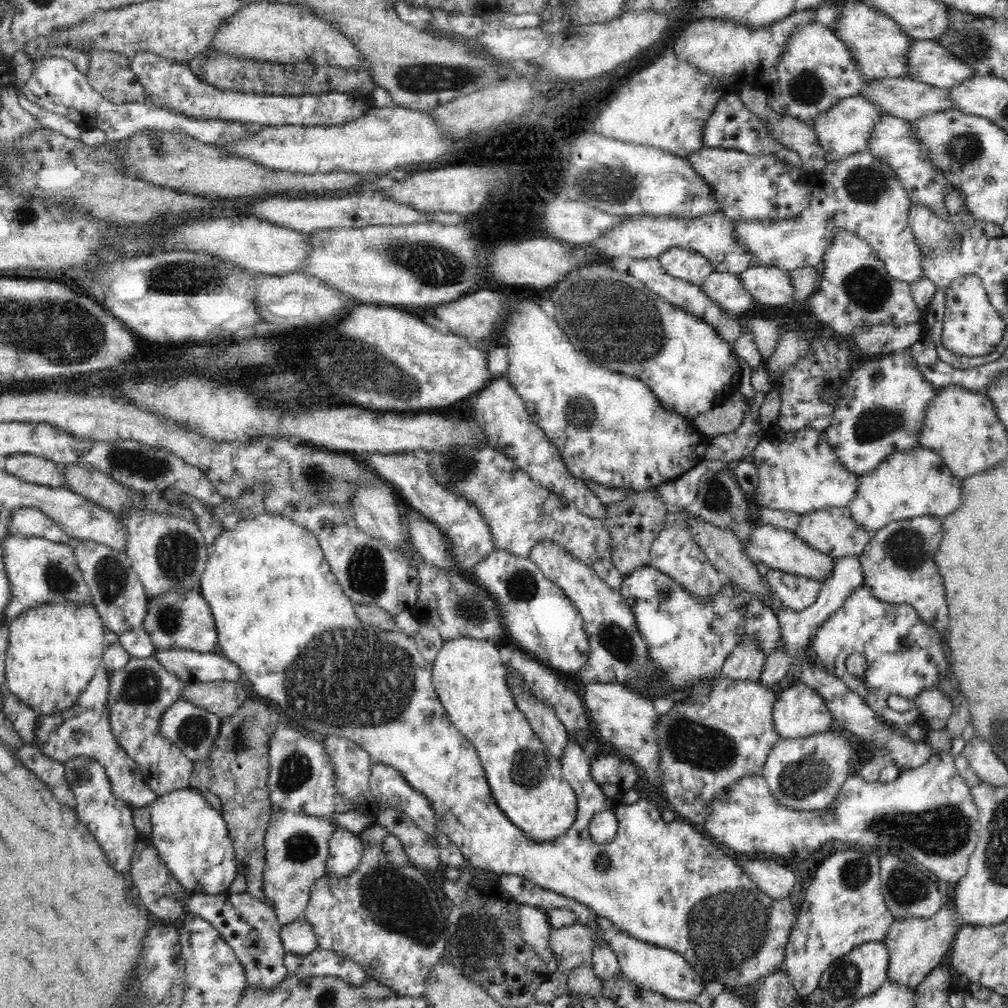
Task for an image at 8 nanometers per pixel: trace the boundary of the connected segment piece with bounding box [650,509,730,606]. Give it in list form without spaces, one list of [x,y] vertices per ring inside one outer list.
[[[672,509],[668,514],[666,528],[660,532],[656,542],[652,544],[650,564],[674,580],[684,592],[693,596],[703,606],[712,604],[722,592],[724,584],[730,583],[728,576],[718,572],[706,555],[693,543],[692,537],[683,527],[683,520],[677,516],[677,511],[672,513]]]

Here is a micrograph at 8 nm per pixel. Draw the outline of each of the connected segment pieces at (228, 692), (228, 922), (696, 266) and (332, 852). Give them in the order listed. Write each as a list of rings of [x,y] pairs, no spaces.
[[[215,680],[207,683],[190,683],[184,690],[184,700],[208,709],[221,717],[238,712],[248,699],[248,692],[237,681]]]
[[[222,891],[215,895],[192,895],[186,902],[185,910],[210,920],[220,930],[245,968],[248,985],[270,988],[286,976],[288,952],[282,939],[284,926],[280,925],[276,912],[261,900],[248,893]]]
[[[674,248],[659,259],[670,276],[692,282],[698,287],[715,271],[707,258],[692,250]]]
[[[334,824],[329,836],[329,854],[327,856],[328,875],[345,875],[350,872],[362,858],[360,834],[355,834],[340,824]]]

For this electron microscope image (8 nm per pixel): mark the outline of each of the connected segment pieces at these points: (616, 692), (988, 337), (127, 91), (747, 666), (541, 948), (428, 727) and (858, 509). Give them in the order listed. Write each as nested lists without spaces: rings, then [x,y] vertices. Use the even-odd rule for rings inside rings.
[[[596,682],[579,688],[595,737],[600,736],[610,746],[616,746],[620,754],[626,754],[636,766],[644,769],[651,782],[659,785],[660,781],[654,777],[657,769],[657,746],[652,730],[658,714],[652,702],[632,692],[624,683]]]
[[[978,272],[960,274],[944,287],[946,312],[943,319],[942,341],[956,354],[981,355],[992,350],[1004,334],[1004,321],[996,313],[989,300],[986,285]]]
[[[104,51],[87,54],[92,61],[87,79],[104,98],[117,103],[144,102],[141,84],[125,56]]]
[[[742,639],[736,650],[728,656],[722,674],[732,680],[756,682],[761,677],[765,662],[766,656],[757,648],[747,646]]]
[[[517,902],[516,927],[522,940],[528,944],[540,958],[550,974],[557,967],[556,958],[551,953],[548,935],[551,928],[544,910],[530,904]]]
[[[258,513],[251,517],[244,516],[232,530],[230,528],[223,528],[213,544],[209,545],[208,552],[208,562],[204,572],[201,574],[201,580],[198,585],[202,589],[202,593],[204,593],[204,597],[208,599],[208,603],[212,605],[212,611],[214,611],[214,618],[218,627],[218,651],[221,654],[228,655],[230,659],[234,659],[234,661],[242,665],[244,673],[248,675],[254,690],[259,694],[258,697],[272,700],[272,703],[281,710],[286,708],[284,710],[285,718],[286,714],[288,714],[286,719],[296,723],[297,726],[304,727],[305,730],[312,730],[314,733],[318,732],[325,735],[328,733],[340,733],[340,735],[352,737],[352,740],[358,741],[360,745],[364,745],[364,748],[368,749],[372,762],[380,761],[396,767],[417,797],[421,797],[424,802],[429,804],[430,811],[434,813],[435,832],[446,835],[463,855],[471,861],[471,866],[475,866],[475,868],[482,867],[500,875],[520,875],[542,886],[542,888],[554,889],[554,891],[562,895],[570,896],[582,901],[584,904],[592,905],[598,911],[600,917],[612,921],[620,931],[628,933],[628,935],[636,937],[638,940],[674,951],[682,956],[687,965],[692,969],[692,972],[695,972],[703,982],[720,982],[720,984],[725,986],[727,992],[740,992],[740,988],[752,988],[752,996],[756,996],[756,988],[762,988],[762,982],[766,982],[770,976],[784,971],[786,944],[788,944],[793,925],[797,922],[800,899],[805,890],[804,886],[799,884],[799,880],[796,888],[792,889],[792,892],[774,900],[772,896],[762,891],[756,883],[741,871],[737,860],[732,858],[732,856],[728,856],[722,850],[720,844],[717,844],[712,837],[705,834],[702,829],[688,820],[678,817],[673,822],[666,822],[662,812],[660,810],[656,812],[656,806],[652,806],[652,802],[648,802],[648,800],[638,800],[638,802],[630,804],[618,797],[616,802],[610,803],[608,796],[602,790],[602,785],[596,782],[594,775],[592,775],[594,757],[584,750],[581,739],[572,734],[568,736],[568,740],[562,749],[562,754],[558,759],[563,780],[573,786],[579,797],[579,812],[577,813],[576,823],[566,834],[560,836],[558,840],[546,843],[532,843],[496,807],[496,803],[494,803],[490,793],[484,765],[482,765],[480,755],[478,754],[478,748],[472,743],[472,740],[468,739],[464,733],[458,730],[458,727],[452,724],[433,685],[432,663],[422,656],[414,637],[396,630],[370,629],[357,617],[355,603],[346,598],[341,591],[336,575],[332,572],[322,547],[316,539],[315,532],[304,525],[300,525],[294,517],[280,513]],[[611,809],[616,813],[618,822],[615,837],[611,840],[610,844],[597,844],[590,834],[590,824],[600,812]],[[600,852],[606,852],[612,858],[613,865],[608,872],[596,872],[593,869],[594,858]]]
[[[919,446],[893,452],[878,465],[874,472],[861,476],[856,481],[855,493],[846,507],[853,524],[869,534],[882,530],[890,523],[915,519],[918,516],[941,519],[952,512],[952,508],[956,508],[956,504],[960,504],[959,486],[961,480],[953,475],[953,472],[938,454]]]

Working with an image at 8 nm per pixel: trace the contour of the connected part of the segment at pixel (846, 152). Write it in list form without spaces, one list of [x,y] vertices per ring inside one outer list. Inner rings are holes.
[[[859,94],[844,97],[838,104],[820,112],[810,122],[815,132],[817,146],[823,152],[823,159],[828,163],[840,162],[848,156],[854,156],[859,152],[866,151],[869,137],[869,130],[880,116],[878,108],[874,109],[866,99]]]

